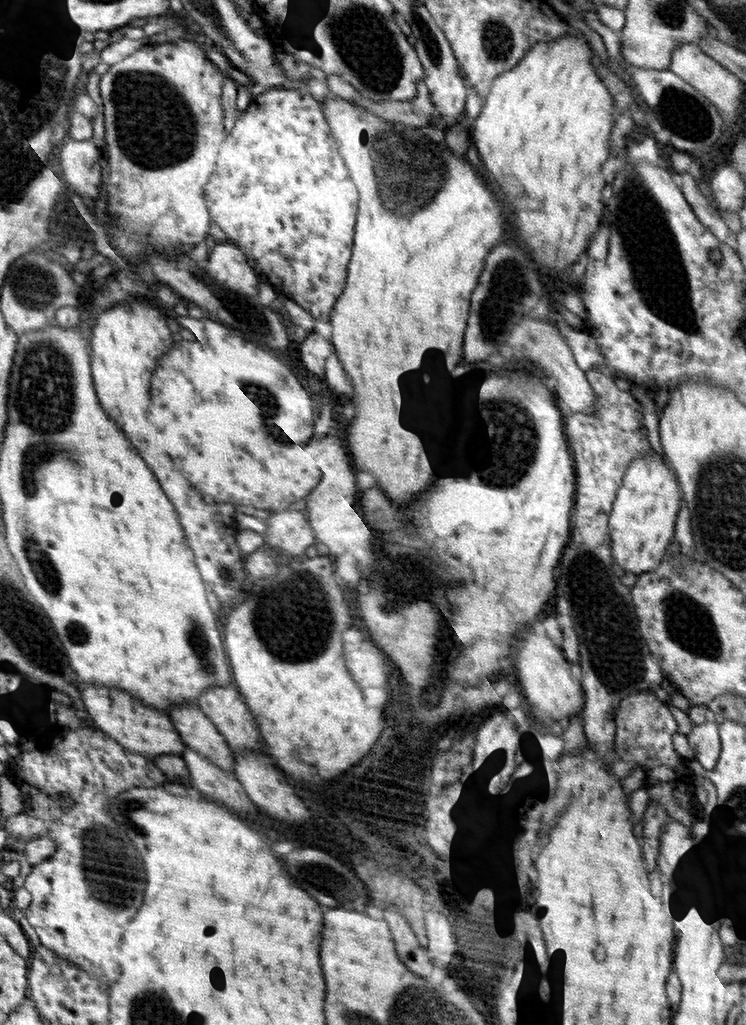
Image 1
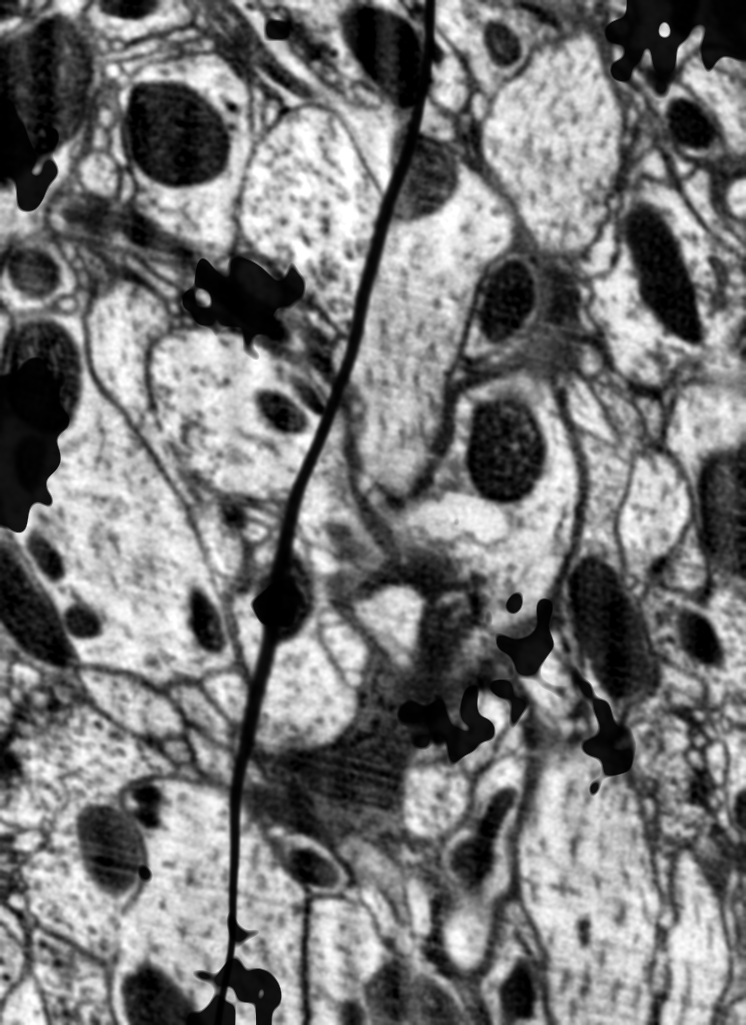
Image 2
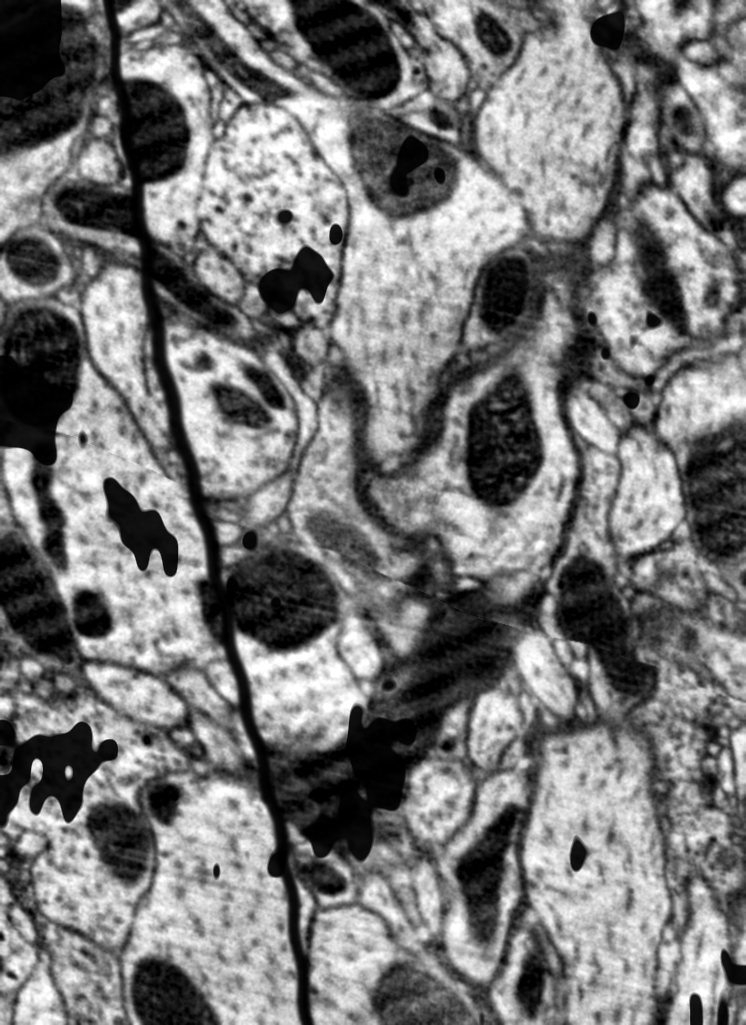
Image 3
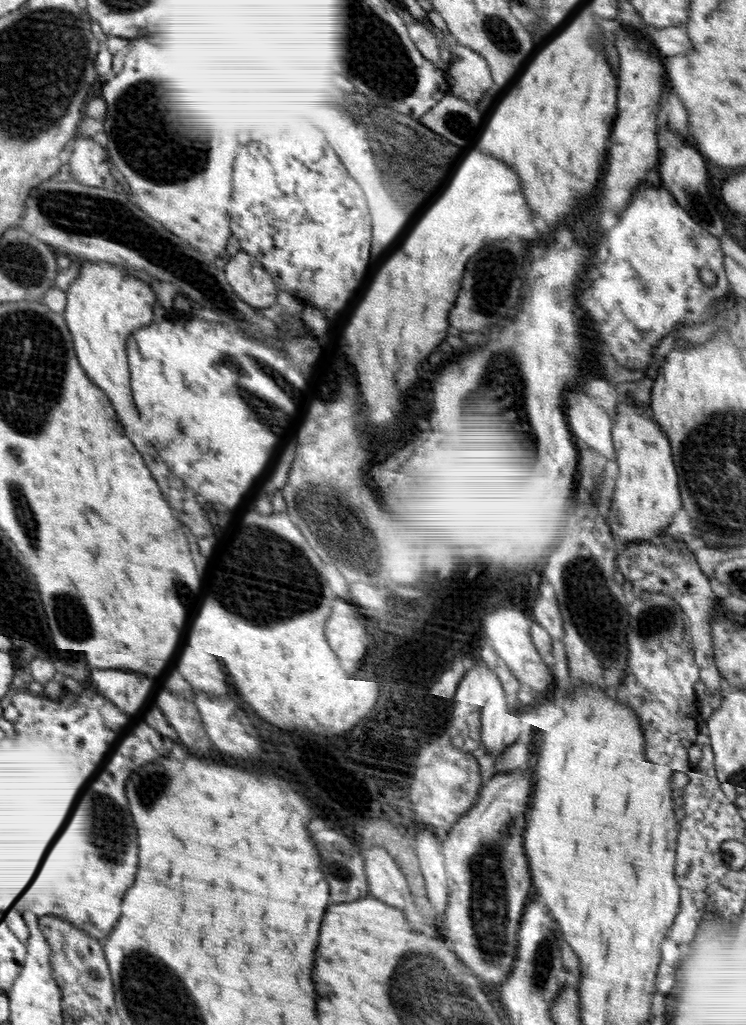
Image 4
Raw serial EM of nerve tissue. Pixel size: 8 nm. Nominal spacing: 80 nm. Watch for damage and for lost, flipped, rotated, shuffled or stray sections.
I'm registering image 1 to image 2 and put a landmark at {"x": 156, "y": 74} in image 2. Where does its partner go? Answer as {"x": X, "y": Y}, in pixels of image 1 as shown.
{"x": 137, "y": 60}

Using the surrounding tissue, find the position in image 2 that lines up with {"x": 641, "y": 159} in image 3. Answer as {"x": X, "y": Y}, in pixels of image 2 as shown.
{"x": 647, "y": 161}

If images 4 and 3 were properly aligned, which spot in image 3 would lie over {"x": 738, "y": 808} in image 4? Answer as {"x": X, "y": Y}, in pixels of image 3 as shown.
{"x": 731, "y": 811}

